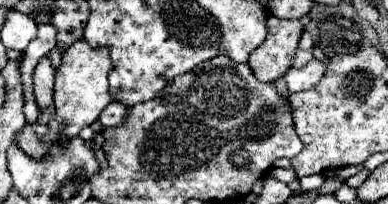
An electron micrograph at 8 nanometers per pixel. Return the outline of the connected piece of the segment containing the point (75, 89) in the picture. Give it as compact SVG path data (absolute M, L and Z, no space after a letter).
M84 38L74 42L64 54L62 64L56 72L56 86L54 86L54 106L56 114L52 118L50 132L42 138L42 142L54 142L60 138L60 122L66 122L66 136L78 136L78 132L96 122L100 112L114 102L114 98L108 92L108 72L112 70L112 62L108 56L108 48L96 48L92 50Z

